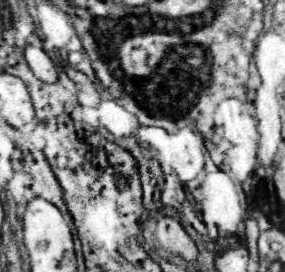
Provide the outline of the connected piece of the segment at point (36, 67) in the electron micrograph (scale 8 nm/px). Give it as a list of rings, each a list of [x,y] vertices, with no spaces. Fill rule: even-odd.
[[[26,46],[24,56],[26,56],[26,62],[32,68],[32,72],[34,72],[36,78],[40,78],[44,82],[56,82],[58,80],[56,66],[52,64],[52,60],[46,56],[46,52],[42,48]]]

